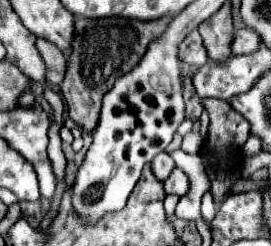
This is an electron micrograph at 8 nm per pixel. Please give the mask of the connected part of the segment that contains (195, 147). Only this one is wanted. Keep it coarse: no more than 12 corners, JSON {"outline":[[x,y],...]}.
{"outline":[[199,126],[183,136],[183,152],[195,154],[201,150],[203,140]]}

